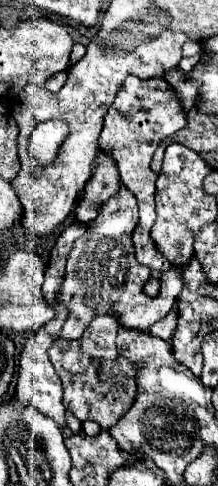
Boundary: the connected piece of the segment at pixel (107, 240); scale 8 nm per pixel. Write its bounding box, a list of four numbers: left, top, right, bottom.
[58,186,174,340]

